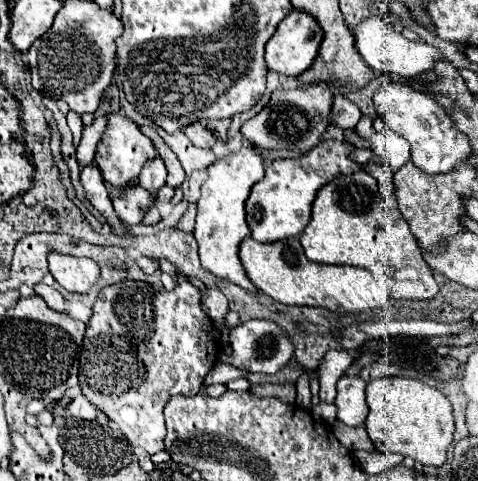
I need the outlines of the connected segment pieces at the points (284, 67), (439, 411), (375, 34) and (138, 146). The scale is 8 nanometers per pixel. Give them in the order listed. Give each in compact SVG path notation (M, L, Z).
M292 9L288 13L288 17L284 17L280 21L280 25L276 27L276 33L272 35L272 39L266 45L266 65L268 65L268 69L278 71L286 77L298 77L300 73L304 73L314 63L322 39L324 39L324 31L316 23L316 19L306 11Z
M382 377L366 385L366 403L370 409L366 431L378 451L408 455L422 465L444 465L454 435L454 417L450 401L438 389L418 379Z
M370 15L362 23L358 23L354 27L354 37L356 37L356 47L360 55L370 67L384 73L396 73L404 79L414 79L424 71L430 71L436 59L444 59L444 55L438 49L434 49L424 41L408 41L404 35L396 33L394 27L384 17L378 17L378 15Z
M120 113L108 115L108 127L96 149L96 163L108 183L112 183L114 187L126 189L128 185L132 185L138 179L142 167L154 157L156 157L156 149L154 149L152 141L138 129L138 125L134 121L130 121L128 117L120 115Z

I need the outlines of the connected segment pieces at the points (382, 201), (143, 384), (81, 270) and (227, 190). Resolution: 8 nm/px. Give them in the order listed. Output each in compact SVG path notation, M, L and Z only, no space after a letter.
M356 171L352 175L336 175L332 181L320 187L312 203L312 217L300 235L300 243L310 261L326 263L326 265L356 265L370 269L374 275L384 273L392 289L392 299L430 301L438 293L438 283L434 279L434 273L424 263L420 245L410 233L406 219L398 211L396 199L380 197L380 191L376 189L376 181L366 171Z
M182 275L178 281L180 285L172 291L154 289L142 281L122 281L104 287L94 303L80 349L80 387L84 397L118 423L132 445L142 447L150 455L164 449L164 405L172 395L196 395L222 349L208 333L208 315L200 307L200 291Z
M50 253L48 263L54 279L72 293L88 293L100 275L98 263L84 257Z
M244 141L242 149L236 153L230 153L218 163L208 165L208 179L200 187L200 199L196 203L198 215L196 215L196 229L194 229L194 239L198 243L198 253L200 253L200 263L206 271L214 273L220 279L226 279L250 293L256 293L258 289L254 283L246 277L246 271L240 263L238 249L240 243L250 237L250 229L246 225L246 211L244 211L244 201L248 199L248 193L256 181L264 177L264 163L262 157L256 153L256 149L250 145L250 141Z

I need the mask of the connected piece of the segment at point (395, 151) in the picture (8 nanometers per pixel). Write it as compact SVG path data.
M384 129L384 131L376 131L374 137L370 139L372 143L372 151L386 159L390 169L396 171L400 169L404 163L410 161L410 145L408 141L404 141L404 137L400 137L398 133L392 133L392 129Z

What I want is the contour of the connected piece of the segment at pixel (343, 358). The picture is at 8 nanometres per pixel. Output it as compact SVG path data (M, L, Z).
M328 351L326 357L318 365L318 381L320 381L320 401L334 403L336 399L336 381L350 367L352 355L346 351Z

